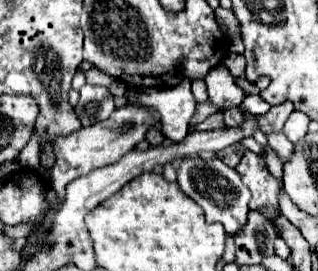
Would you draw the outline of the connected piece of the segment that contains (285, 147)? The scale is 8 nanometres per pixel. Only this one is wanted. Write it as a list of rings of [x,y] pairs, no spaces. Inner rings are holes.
[[[279,131],[279,133],[271,133],[271,135],[267,135],[267,141],[269,141],[269,147],[279,155],[279,159],[283,161],[283,163],[287,163],[289,159],[291,159],[291,155],[293,155],[293,143],[285,137],[285,133],[283,131]]]

